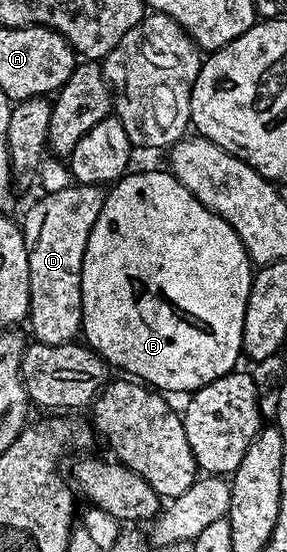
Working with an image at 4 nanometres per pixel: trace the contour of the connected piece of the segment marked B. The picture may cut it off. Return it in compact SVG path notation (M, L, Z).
M129 171L120 177L107 189L104 197L104 205L98 214L98 218L94 222L94 230L90 230L90 238L86 242L86 254L82 262L82 336L86 341L87 347L91 348L105 364L113 369L121 368L121 373L127 374L129 377L135 378L137 381L143 382L147 387L161 393L168 392L184 392L183 394L191 394L199 390L202 386L206 386L210 382L214 382L218 378L222 378L226 373L233 371L237 367L236 359L242 356L242 322L246 318L246 302L250 298L250 286L254 275L254 265L249 260L246 250L242 246L242 242L238 238L238 234L222 219L218 214L214 214L206 206L202 206L202 202L198 202L198 198L194 198L194 194L190 194L190 190L186 190L186 186L182 186L178 182L178 178L173 176L171 171L164 172L135 172Z

